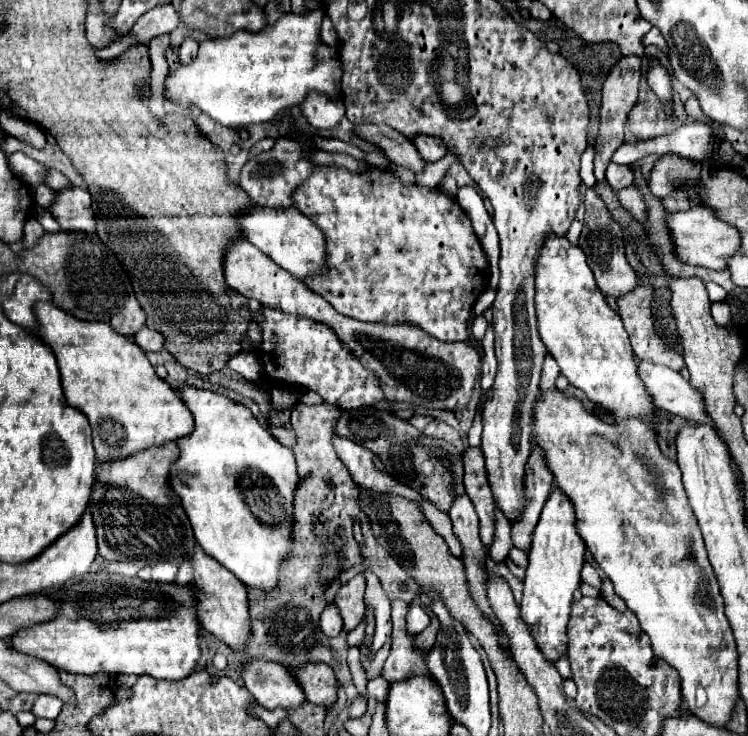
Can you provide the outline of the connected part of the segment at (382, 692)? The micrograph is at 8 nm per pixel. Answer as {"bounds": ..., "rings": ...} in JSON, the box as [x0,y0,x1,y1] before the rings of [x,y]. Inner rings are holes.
{"bounds":[367,678,389,702],"rings":[[[381,678],[369,680],[367,690],[369,690],[369,694],[371,694],[375,700],[385,702],[385,700],[387,700],[387,692],[389,692],[389,682],[387,682],[387,680],[381,680]]]}

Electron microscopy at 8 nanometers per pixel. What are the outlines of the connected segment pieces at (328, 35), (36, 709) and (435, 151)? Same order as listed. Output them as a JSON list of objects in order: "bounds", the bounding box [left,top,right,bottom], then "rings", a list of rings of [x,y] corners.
[{"bounds":[319,16,337,48],"rings":[[[325,16],[325,20],[323,20],[319,38],[321,38],[321,42],[323,42],[325,46],[329,46],[329,48],[333,48],[335,42],[337,42],[337,32],[335,32],[335,28],[333,28],[333,24],[331,24],[331,20],[329,20],[327,16]]]},{"bounds":[31,694,63,720],"rings":[[[45,694],[45,696],[37,696],[31,712],[35,714],[35,718],[47,718],[47,720],[55,720],[57,714],[63,708],[63,700],[53,696],[53,694]]]},{"bounds":[411,134,447,162],"rings":[[[429,134],[411,136],[411,142],[415,144],[415,148],[419,150],[419,154],[423,156],[425,162],[435,162],[447,154],[447,146],[443,144],[443,140],[429,136]]]}]

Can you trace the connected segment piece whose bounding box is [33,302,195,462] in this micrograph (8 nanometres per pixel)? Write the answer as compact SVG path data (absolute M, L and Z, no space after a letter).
M35 302L33 312L39 322L39 330L33 334L37 334L39 340L43 340L43 344L47 344L57 358L67 404L83 412L91 424L97 460L103 462L119 456L129 456L131 452L139 452L155 444L165 444L167 440L173 442L179 436L187 436L193 432L195 424L191 412L175 394L175 390L165 380L157 378L145 352L133 342L131 336L115 332L107 322L75 320L73 316L67 316L61 308L55 308L55 304L51 302Z

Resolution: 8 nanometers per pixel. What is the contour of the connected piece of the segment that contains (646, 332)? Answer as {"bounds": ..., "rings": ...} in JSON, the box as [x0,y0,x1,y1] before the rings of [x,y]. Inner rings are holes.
{"bounds":[617,284,683,370],"rings":[[[639,284],[639,288],[617,300],[621,320],[631,338],[631,348],[639,360],[681,370],[683,368],[681,352],[671,352],[671,348],[667,348],[663,336],[659,336],[653,324],[651,296],[653,296],[651,286]]]}

